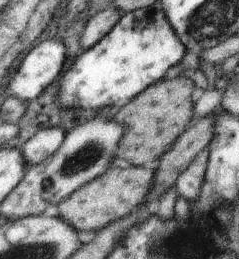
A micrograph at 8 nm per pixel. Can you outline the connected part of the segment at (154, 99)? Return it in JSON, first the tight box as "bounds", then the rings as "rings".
{"bounds":[112,75,195,166],"rings":[[[172,75],[152,83],[132,102],[112,113],[114,120],[127,124],[128,128],[134,128],[140,124],[142,124],[142,128],[146,128],[146,144],[142,144],[142,148],[134,148],[132,158],[128,158],[132,165],[142,166],[146,164],[146,162],[138,162],[138,150],[144,150],[144,152],[156,152],[158,148],[164,150],[186,128],[186,124],[192,116],[192,102],[190,102],[192,88],[195,86],[190,82],[190,79]]]}

